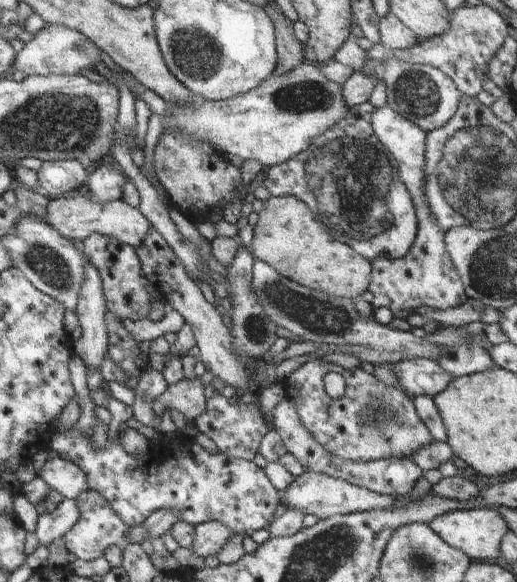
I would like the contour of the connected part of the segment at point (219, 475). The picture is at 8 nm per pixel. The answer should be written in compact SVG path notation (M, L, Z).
M76 425L71 430L64 432L59 429L51 435L49 441L50 449L55 452L66 453L68 460L75 463L87 477L87 487L98 492L103 500L121 517L124 523L131 528L141 525L143 521L157 509L168 508L174 510L180 520L190 522L197 526L212 520L218 520L235 535L241 537L250 531L266 529L274 519L274 513L279 508L281 493L270 483L268 476L262 468L253 461L242 458L226 457L222 452L212 454L205 451L194 439L186 437L183 433L176 433L180 442L179 449L172 449L165 441L156 442L151 447L146 458L138 458L124 451L120 440L117 438L113 443L107 439L107 444L101 450L92 447L91 439L84 439L77 431Z

